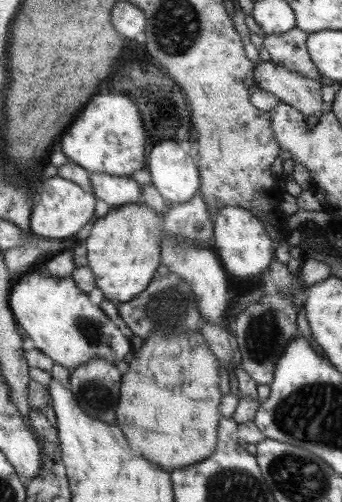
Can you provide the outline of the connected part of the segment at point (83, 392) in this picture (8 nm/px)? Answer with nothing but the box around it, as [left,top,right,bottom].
[68,359,121,425]

